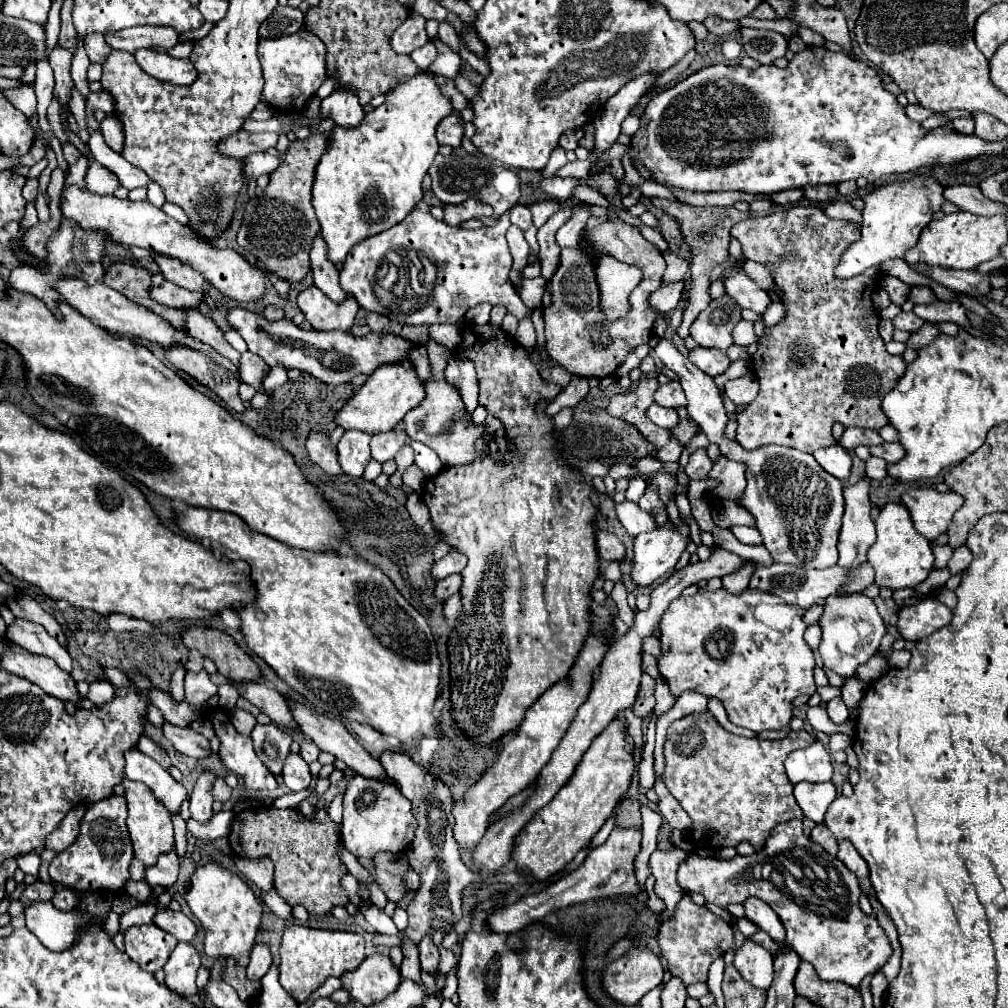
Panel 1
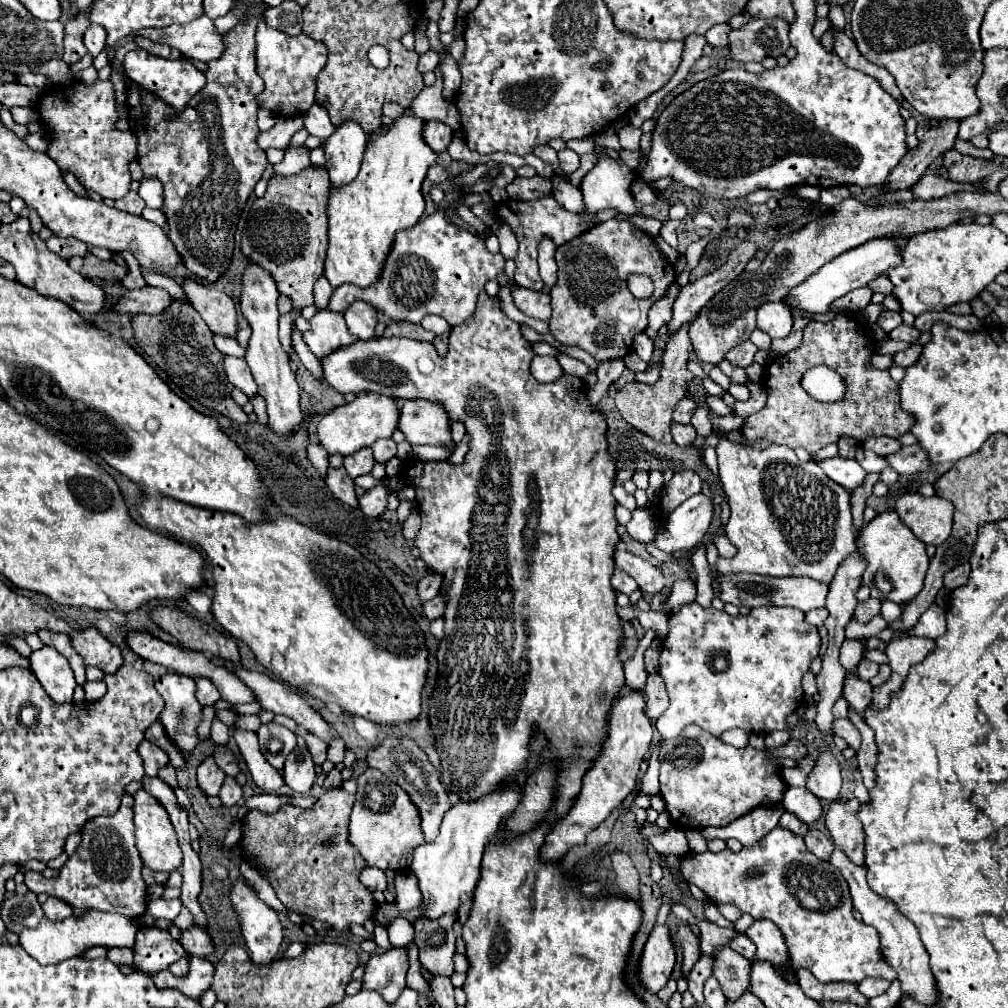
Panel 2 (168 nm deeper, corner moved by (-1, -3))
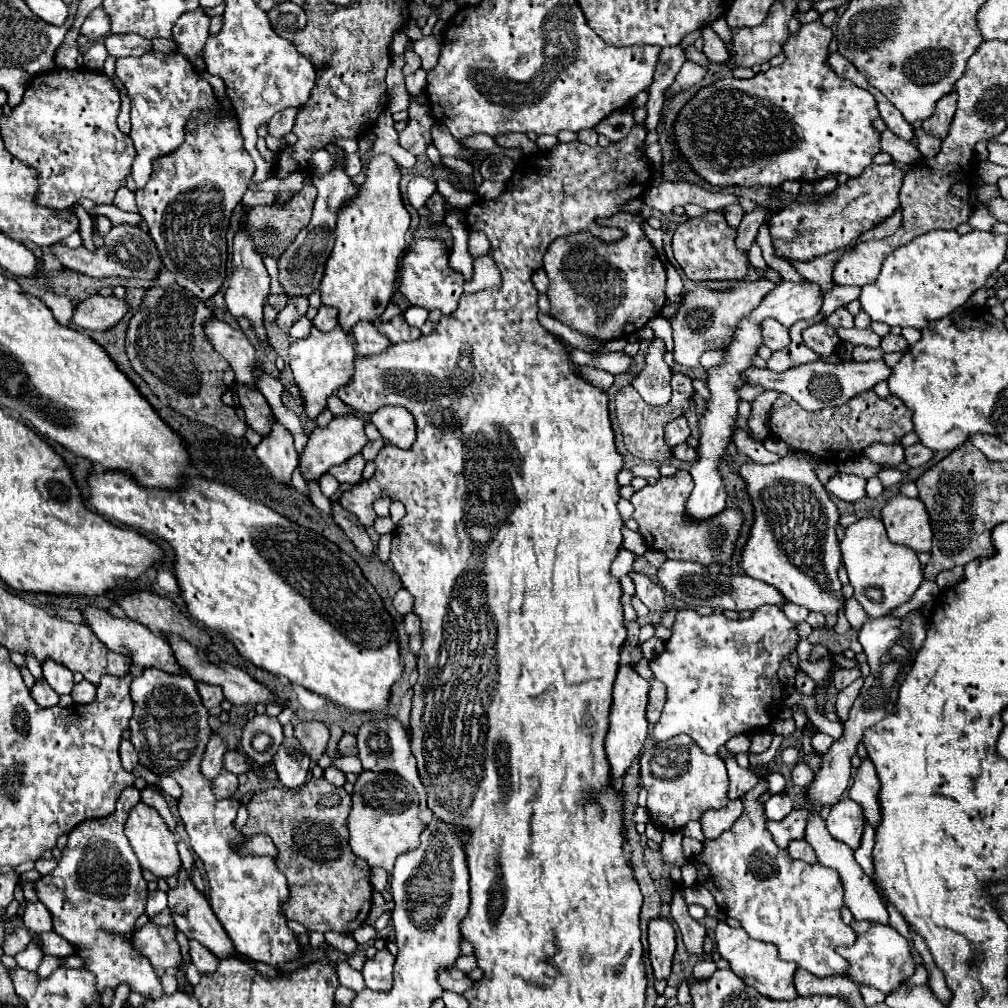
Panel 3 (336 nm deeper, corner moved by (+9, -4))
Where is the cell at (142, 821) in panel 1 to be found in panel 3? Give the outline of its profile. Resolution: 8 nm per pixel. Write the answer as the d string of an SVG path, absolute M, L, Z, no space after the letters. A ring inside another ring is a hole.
M140 801L130 811L130 817L126 821L126 837L128 837L136 857L140 861L142 869L148 869L156 877L178 875L178 871L180 871L180 857L178 857L178 849L176 849L176 839L174 839L174 833L170 833L170 829L164 823L164 819L158 815L156 809L152 809L152 807L148 807L146 803Z

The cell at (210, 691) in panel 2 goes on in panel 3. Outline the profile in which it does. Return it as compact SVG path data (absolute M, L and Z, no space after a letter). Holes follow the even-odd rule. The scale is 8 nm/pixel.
M198 683L198 693L200 693L200 697L202 697L202 701L204 701L204 705L206 705L208 709L212 709L212 707L220 705L220 703L222 703L222 699L224 699L222 687L216 687L216 685Z

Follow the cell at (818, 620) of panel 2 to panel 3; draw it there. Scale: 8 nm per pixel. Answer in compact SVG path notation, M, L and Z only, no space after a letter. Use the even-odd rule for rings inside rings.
M784 603L784 605L782 605L782 611L784 611L784 615L786 615L790 621L794 621L794 623L804 621L804 619L808 617L808 609L802 609L800 605L794 605L794 603Z

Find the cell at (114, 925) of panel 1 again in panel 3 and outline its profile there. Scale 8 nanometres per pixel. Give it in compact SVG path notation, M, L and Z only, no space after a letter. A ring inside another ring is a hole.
M46 955L43 957L42 962L36 970L37 975L40 978L46 978L50 976L54 970L56 970L63 963L62 957Z

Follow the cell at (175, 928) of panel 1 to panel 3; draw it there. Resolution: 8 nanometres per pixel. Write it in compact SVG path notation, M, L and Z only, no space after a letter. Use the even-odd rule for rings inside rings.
M190 941L190 957L192 963L196 965L196 969L200 971L200 975L208 975L214 973L218 967L218 957L212 955L204 945L200 945L198 941Z

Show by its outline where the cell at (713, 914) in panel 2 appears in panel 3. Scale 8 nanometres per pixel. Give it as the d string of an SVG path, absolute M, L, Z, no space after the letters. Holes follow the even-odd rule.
M718 923L716 927L716 951L722 959L730 963L730 969L750 987L758 989L762 995L770 999L794 999L798 997L794 989L794 973L798 969L792 961L782 961L778 957L778 947L774 943L764 943L758 939L752 939L742 927L732 929L726 923Z

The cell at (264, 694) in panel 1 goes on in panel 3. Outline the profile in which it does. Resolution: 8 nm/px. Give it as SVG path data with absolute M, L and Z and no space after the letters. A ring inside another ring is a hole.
M94 605L90 607L84 607L82 611L82 617L84 617L84 623L92 629L92 633L114 653L126 653L134 665L146 669L146 667L158 667L166 673L182 673L182 669L178 669L178 663L174 661L174 653L172 649L166 645L164 637L158 635L158 633L152 633L150 629L146 629L144 625L140 623L132 623L130 619L126 617L114 617L110 615L108 611L102 611Z

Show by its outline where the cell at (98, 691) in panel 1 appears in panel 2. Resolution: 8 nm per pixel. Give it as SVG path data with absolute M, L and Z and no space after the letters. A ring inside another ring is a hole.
M86 682L84 690L86 690L86 700L96 702L106 694L106 684L104 682Z

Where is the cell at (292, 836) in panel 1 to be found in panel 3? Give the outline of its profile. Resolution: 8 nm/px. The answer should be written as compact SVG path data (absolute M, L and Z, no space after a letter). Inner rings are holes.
M324 777L310 779L300 789L284 789L270 787L266 791L256 793L256 797L248 803L248 821L242 827L244 835L266 833L272 837L278 849L278 869L286 875L290 885L290 901L284 905L284 913L290 921L304 925L310 931L338 931L352 933L360 925L366 923L370 907L372 907L372 883L370 883L370 867L360 857L354 857L348 845L348 827L346 819L352 809L350 795L344 789L336 789Z

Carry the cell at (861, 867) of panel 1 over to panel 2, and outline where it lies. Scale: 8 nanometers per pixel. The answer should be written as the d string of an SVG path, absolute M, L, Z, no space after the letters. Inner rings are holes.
M858 798L848 800L846 804L842 802L832 802L828 812L826 812L826 828L832 836L832 842L836 848L840 848L854 864L864 866L864 830L860 828L860 822L856 820L856 808L860 806Z

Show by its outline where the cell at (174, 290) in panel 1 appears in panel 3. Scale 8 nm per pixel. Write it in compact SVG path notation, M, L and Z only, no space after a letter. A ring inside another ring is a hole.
M90 295L78 303L72 323L86 331L108 331L128 313L128 303L116 297Z

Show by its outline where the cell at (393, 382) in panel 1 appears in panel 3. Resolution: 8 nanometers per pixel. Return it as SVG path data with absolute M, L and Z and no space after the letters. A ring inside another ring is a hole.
M344 415L344 417L334 417L326 427L314 427L314 431L308 437L308 445L304 447L300 455L300 473L306 481L318 481L324 473L328 473L330 467L342 465L350 457L358 455L362 447L368 443L364 435L364 425L366 419L358 415Z

